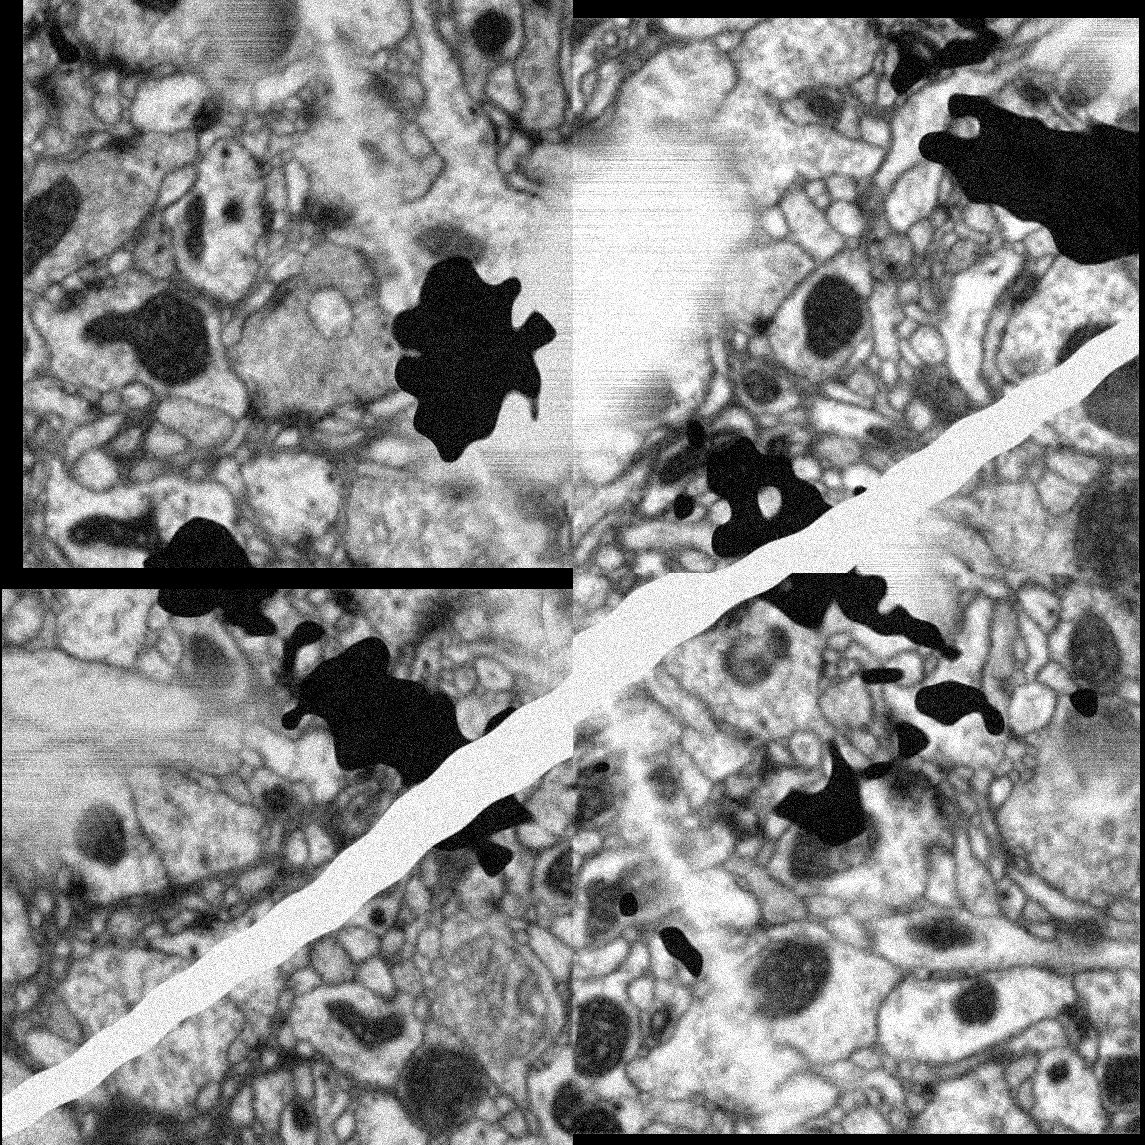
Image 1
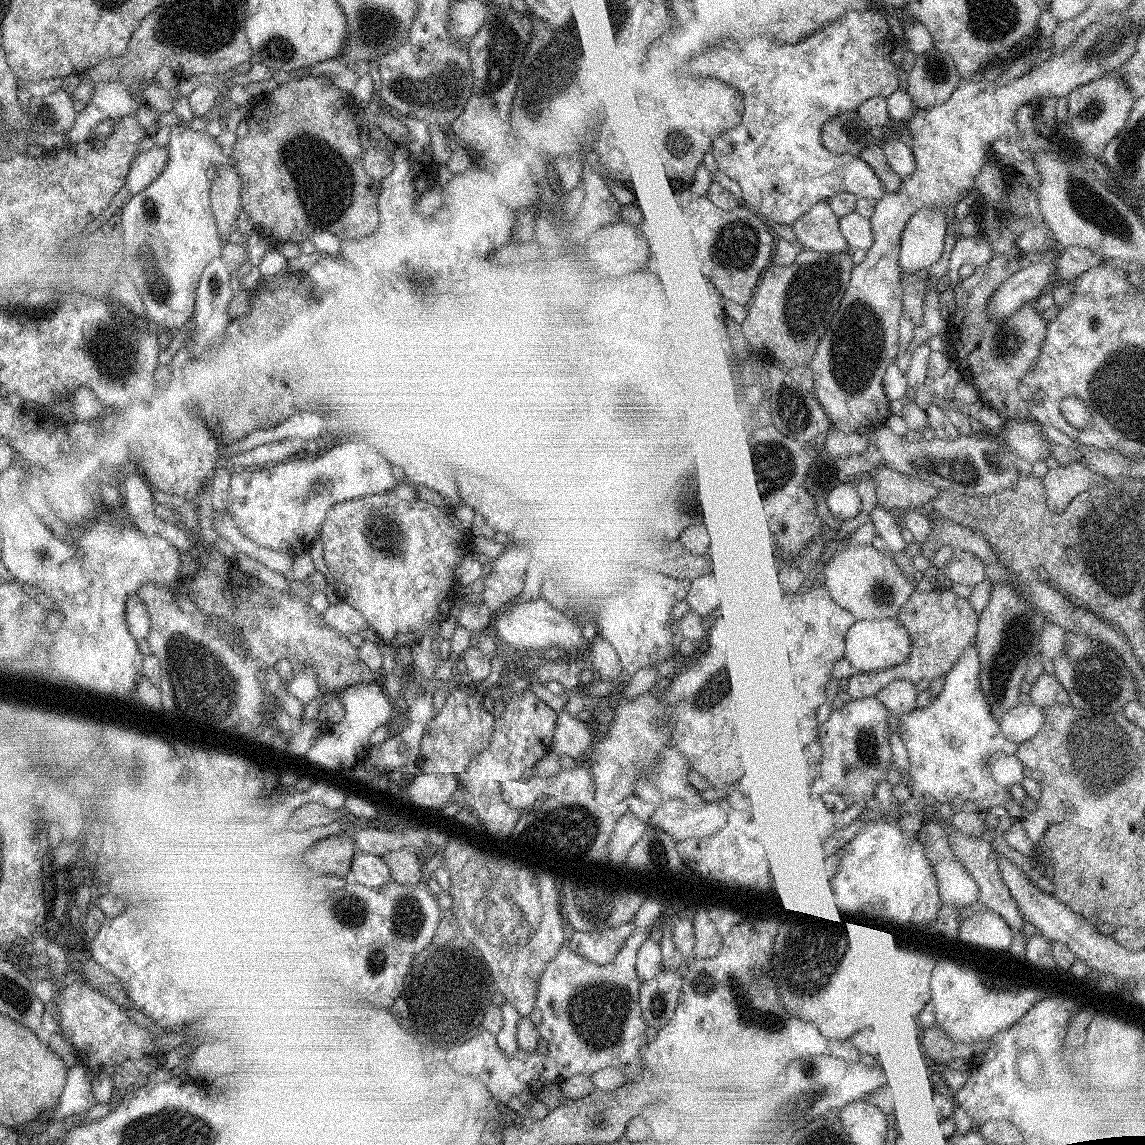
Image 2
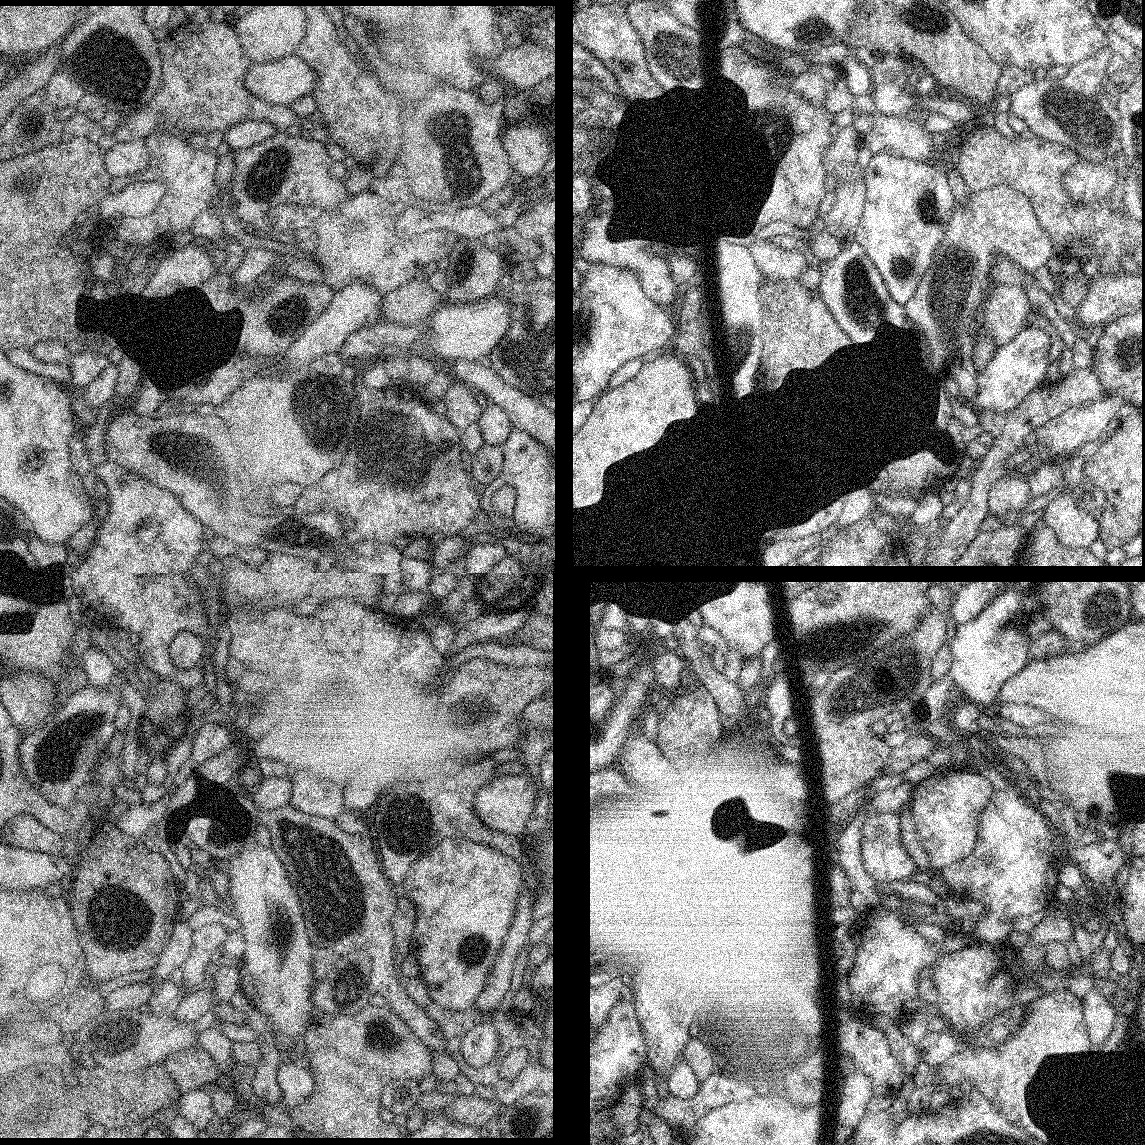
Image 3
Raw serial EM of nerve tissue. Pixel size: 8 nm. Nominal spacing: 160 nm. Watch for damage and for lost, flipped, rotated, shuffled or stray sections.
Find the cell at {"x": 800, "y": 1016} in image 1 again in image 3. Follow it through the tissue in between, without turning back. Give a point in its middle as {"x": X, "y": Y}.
{"x": 293, "y": 429}

